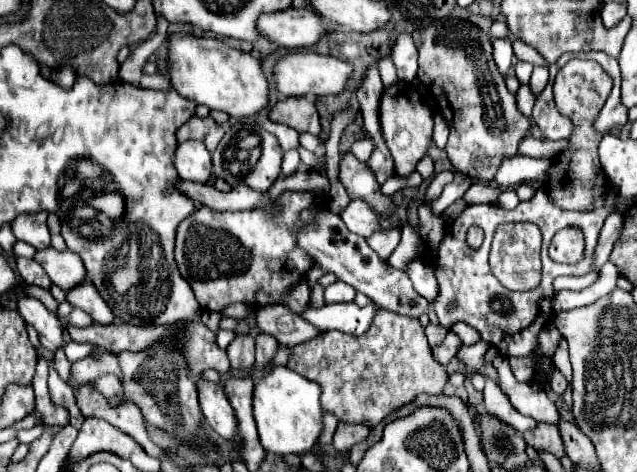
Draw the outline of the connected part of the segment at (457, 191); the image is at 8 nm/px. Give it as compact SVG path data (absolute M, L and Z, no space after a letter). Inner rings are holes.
M457 173L457 175L455 175L455 181L449 183L449 185L443 189L441 197L437 197L437 201L429 201L429 203L431 203L431 213L443 215L445 209L447 209L453 201L457 201L457 199L463 197L463 193L469 189L469 185L471 185L471 179L469 179L467 175Z

